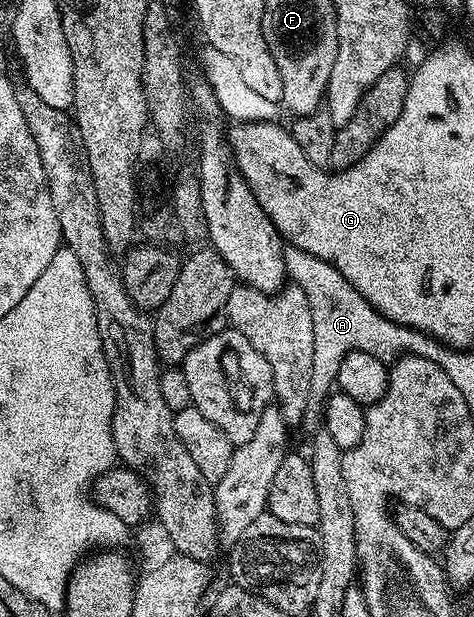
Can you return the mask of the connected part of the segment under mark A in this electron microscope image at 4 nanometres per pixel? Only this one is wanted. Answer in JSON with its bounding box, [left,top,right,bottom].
[285,245,454,427]

